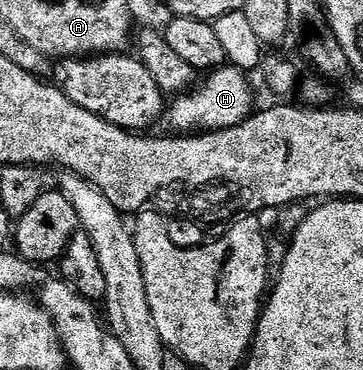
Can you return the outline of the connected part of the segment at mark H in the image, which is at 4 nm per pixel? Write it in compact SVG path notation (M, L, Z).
M229 64L205 75L202 83L179 93L175 102L169 103L164 114L164 122L171 126L171 131L182 136L189 136L195 132L209 132L223 130L241 124L250 117L254 105L251 94L251 83L246 83L247 75L236 66Z

